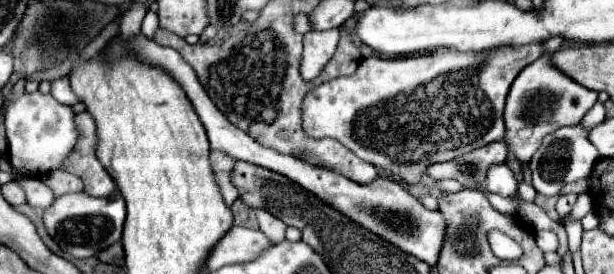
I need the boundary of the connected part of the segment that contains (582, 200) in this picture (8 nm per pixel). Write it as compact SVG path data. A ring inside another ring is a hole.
M582 193L578 197L578 201L576 201L576 205L574 205L574 209L572 209L570 215L574 215L576 219L582 219L590 209L592 209L592 199L590 199L588 193Z

